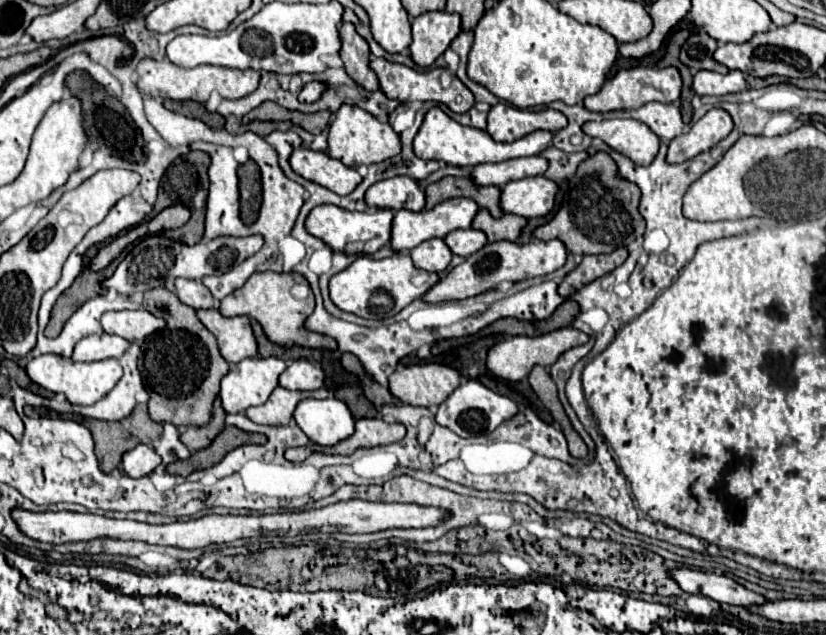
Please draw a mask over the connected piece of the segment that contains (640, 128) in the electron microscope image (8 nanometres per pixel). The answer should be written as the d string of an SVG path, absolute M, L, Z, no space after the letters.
M603 120L583 124L583 132L601 138L609 148L621 152L637 166L653 162L659 150L659 138L637 120Z

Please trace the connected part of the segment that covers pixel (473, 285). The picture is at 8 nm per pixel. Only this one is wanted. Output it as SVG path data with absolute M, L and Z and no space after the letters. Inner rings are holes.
M531 240L529 244L515 244L515 242L493 242L485 244L481 250L475 254L467 256L463 264L453 268L449 274L445 274L427 294L423 294L419 300L437 304L437 302L451 302L451 300L467 300L473 296L479 296L483 292L489 292L497 288L501 282L521 282L527 278L535 276L545 276L549 272L559 270L567 260L565 246L557 240L541 242L541 240Z

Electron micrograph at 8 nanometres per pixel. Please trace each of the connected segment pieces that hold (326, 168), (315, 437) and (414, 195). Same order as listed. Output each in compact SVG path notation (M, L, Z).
M299 148L291 154L289 164L293 172L311 180L339 196L351 194L361 182L361 176L355 168L343 166L339 160L329 158L325 152L313 152L309 148Z
M337 398L303 400L297 404L293 418L305 436L319 446L335 446L355 432L347 404Z
M395 176L373 184L365 192L365 204L381 210L411 210L419 212L425 206L425 194L409 176Z

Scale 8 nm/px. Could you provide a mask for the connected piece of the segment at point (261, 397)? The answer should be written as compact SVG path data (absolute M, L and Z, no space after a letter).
M247 358L245 362L239 362L239 364L233 364L229 374L221 380L221 404L223 404L223 410L227 414L245 414L245 410L249 406L259 406L259 404L265 404L269 394L277 388L277 378L279 374L287 368L287 364L281 360L281 358Z

